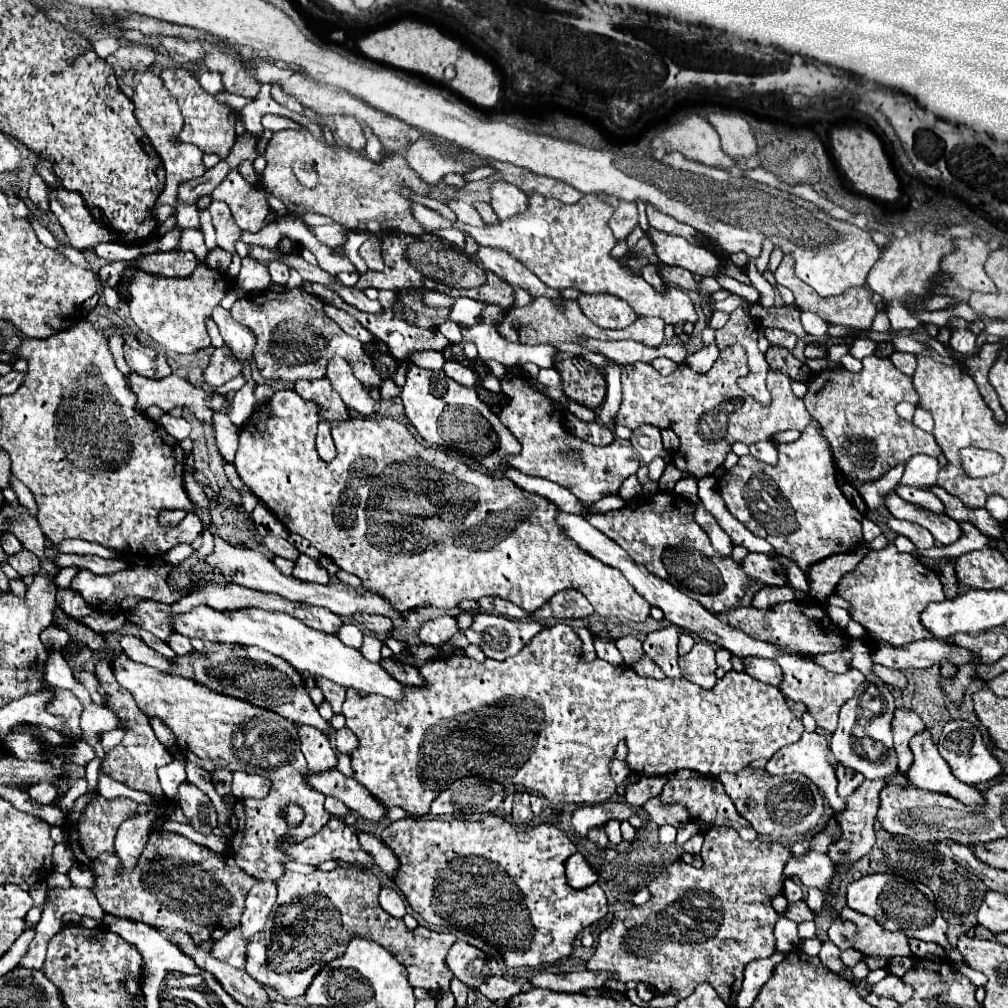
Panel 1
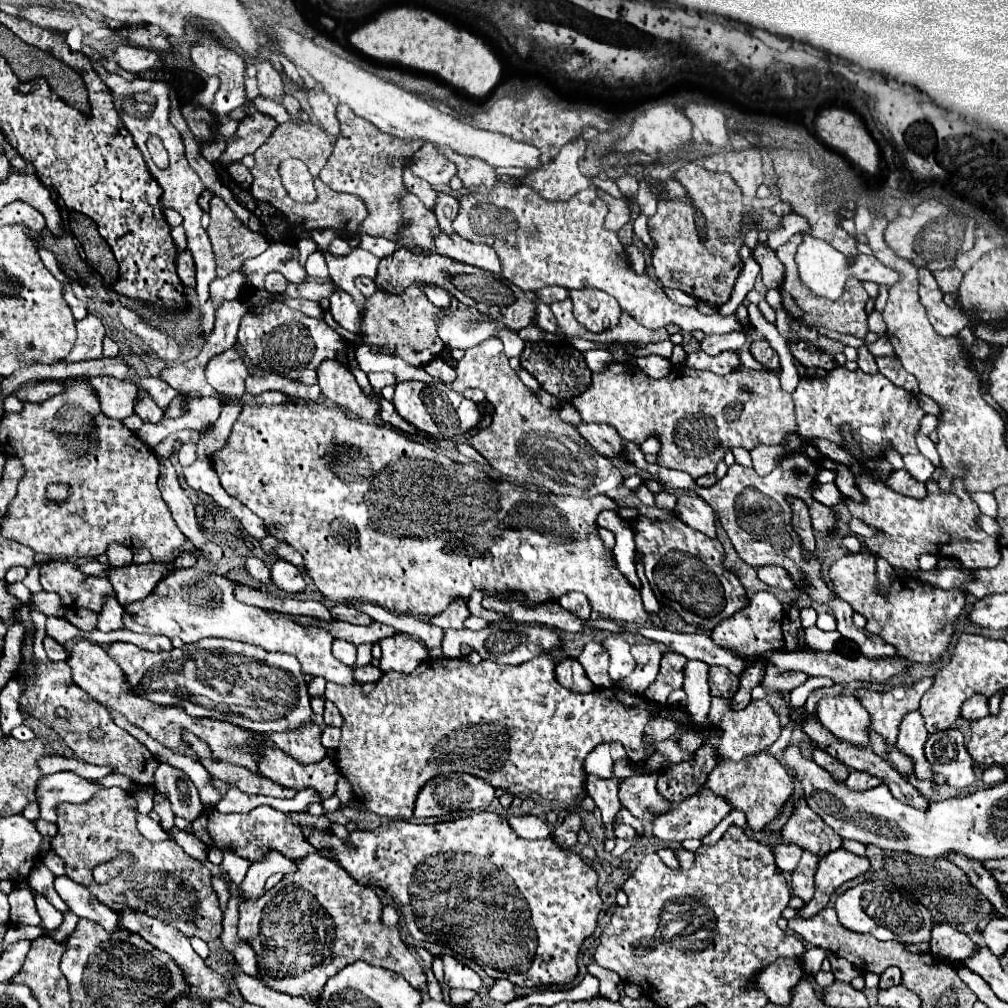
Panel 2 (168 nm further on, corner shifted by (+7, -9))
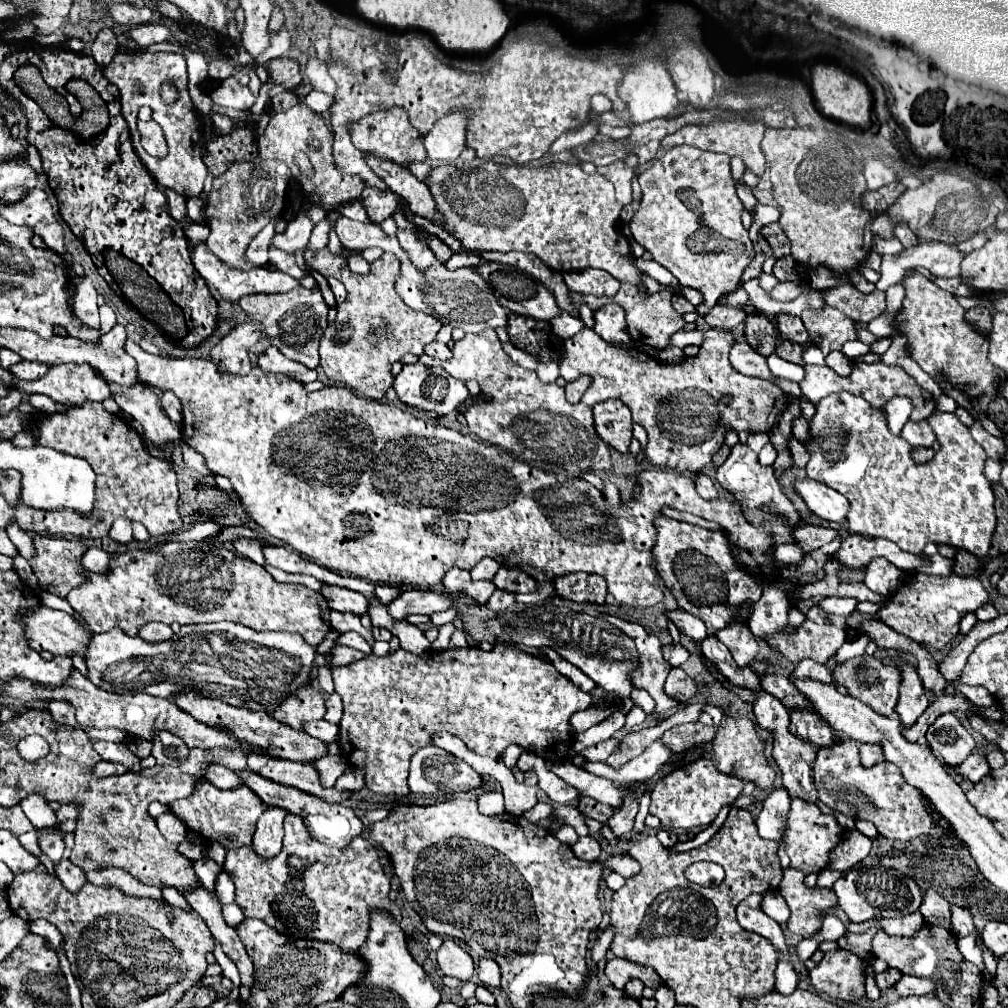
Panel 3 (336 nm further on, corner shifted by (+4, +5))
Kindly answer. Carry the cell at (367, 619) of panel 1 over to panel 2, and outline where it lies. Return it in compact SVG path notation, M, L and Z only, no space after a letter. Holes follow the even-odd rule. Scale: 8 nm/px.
M342 603L340 605L334 605L330 609L330 615L332 615L332 619L354 623L354 625L370 625L372 623L372 619L366 613L360 613L354 607L348 607L348 605L342 605Z

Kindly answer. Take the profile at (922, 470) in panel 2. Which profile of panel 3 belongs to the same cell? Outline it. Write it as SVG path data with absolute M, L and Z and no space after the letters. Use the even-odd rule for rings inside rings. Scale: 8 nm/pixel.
M909 421L903 427L901 437L911 445L911 447L933 447L935 443L935 435L931 431L931 427L927 425L927 421Z

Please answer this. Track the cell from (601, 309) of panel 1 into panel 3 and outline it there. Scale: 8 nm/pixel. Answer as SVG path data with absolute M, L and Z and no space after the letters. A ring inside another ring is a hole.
M585 269L585 271L573 271L563 275L567 287L571 291L583 293L583 295L595 295L595 297L613 297L621 283L607 271L599 269Z

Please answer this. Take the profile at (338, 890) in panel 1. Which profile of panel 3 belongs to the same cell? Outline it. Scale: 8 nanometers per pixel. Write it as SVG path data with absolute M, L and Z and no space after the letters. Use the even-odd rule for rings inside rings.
M289 813L285 817L285 837L283 837L283 851L275 855L271 861L259 861L255 857L253 847L243 849L231 849L227 851L223 869L231 875L235 883L235 903L243 909L245 917L261 919L263 923L271 925L279 933L285 933L291 939L315 939L315 941L329 941L339 945L345 953L357 953L361 945L365 945L369 935L369 923L373 909L383 909L393 915L397 923L401 923L401 909L395 905L395 901L389 899L389 879L383 873L383 867L379 865L379 853L377 849L363 837L357 837L351 843L351 849L331 849L323 847L319 841L315 841L301 817L295 817Z

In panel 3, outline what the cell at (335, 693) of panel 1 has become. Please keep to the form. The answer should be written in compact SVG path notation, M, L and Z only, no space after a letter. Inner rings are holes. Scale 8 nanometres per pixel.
M337 693L329 695L329 699L325 701L325 707L327 707L325 719L331 721L331 723L339 723L341 715L343 715L343 701L341 701L341 697Z

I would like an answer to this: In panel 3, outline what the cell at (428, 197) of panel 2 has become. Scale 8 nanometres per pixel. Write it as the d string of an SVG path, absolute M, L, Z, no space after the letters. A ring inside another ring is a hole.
M387 109L359 119L357 123L351 125L351 141L357 149L365 153L373 153L375 157L393 161L399 167L407 167L409 161L421 163L427 159L423 149L423 137L411 127L411 123L407 121L407 113L403 113L403 109Z

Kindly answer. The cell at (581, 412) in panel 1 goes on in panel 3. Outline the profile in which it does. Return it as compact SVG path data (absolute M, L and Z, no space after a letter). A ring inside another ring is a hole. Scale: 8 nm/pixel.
M581 377L579 381L567 383L567 385L565 385L565 393L567 393L567 401L569 401L569 403L579 403L581 395L585 393L585 389L587 389L587 377Z

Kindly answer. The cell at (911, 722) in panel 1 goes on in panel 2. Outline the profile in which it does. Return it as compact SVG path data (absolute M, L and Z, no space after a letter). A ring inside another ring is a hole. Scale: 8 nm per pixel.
M924 677L912 685L898 685L891 691L876 691L872 687L856 689L852 695L864 703L872 719L872 727L888 739L888 743L896 743L900 719L908 711L916 711L922 695L932 687L934 677Z

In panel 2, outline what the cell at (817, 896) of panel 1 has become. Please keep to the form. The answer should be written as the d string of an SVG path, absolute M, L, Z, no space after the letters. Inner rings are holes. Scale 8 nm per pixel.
M802 851L802 859L792 871L792 893L810 901L814 895L814 873L818 867L820 857L812 855L810 851Z

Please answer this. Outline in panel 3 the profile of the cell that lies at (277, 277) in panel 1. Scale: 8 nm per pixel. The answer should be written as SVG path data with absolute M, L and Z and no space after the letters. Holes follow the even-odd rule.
M269 249L269 265L279 269L279 271L283 271L283 273L287 273L287 275L291 275L291 277L295 277L295 279L301 279L305 275L299 269L295 257L289 255L289 253L283 253L279 249Z

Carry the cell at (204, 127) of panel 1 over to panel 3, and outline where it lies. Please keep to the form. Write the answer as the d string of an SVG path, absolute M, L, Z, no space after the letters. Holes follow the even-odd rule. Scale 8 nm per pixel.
M148 106L139 108L137 125L141 131L141 143L153 157L167 157L167 143L161 127L153 120Z

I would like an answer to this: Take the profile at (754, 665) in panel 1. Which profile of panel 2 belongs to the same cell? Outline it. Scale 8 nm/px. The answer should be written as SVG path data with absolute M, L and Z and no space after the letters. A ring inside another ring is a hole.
M768 665L766 667L766 675L762 685L768 687L774 693L788 693L794 687L798 687L800 683L804 683L808 679L808 675L798 673L798 671L776 671L776 667Z

